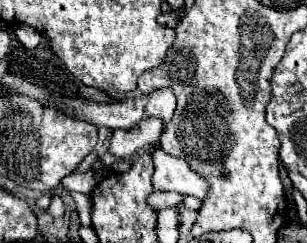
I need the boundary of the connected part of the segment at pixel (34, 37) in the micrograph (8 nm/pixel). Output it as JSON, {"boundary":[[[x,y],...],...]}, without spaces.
{"boundary":[[[20,26],[20,28],[16,30],[16,36],[18,36],[18,40],[20,40],[26,48],[36,48],[36,46],[40,44],[40,40],[42,40],[40,32],[36,32],[36,30],[30,28],[30,26]]]}

